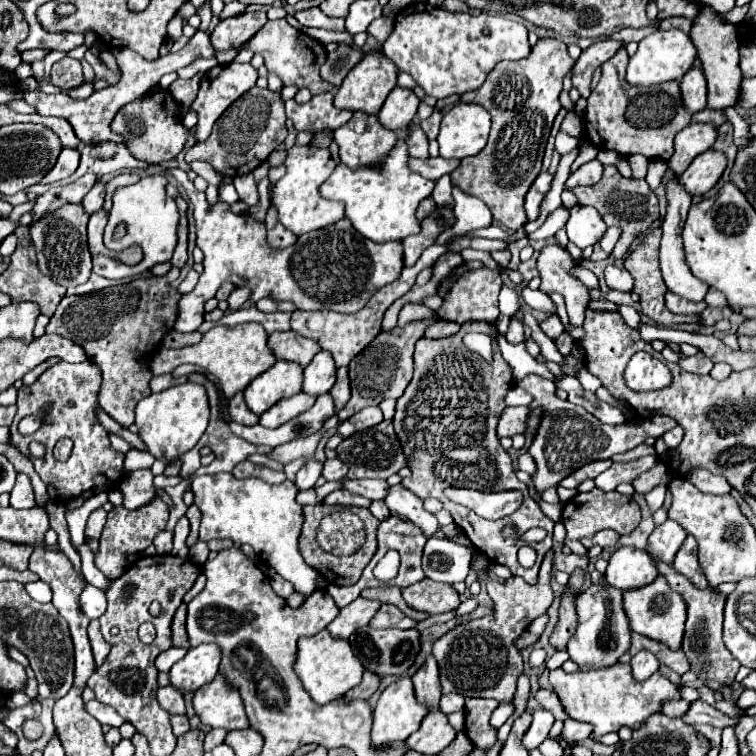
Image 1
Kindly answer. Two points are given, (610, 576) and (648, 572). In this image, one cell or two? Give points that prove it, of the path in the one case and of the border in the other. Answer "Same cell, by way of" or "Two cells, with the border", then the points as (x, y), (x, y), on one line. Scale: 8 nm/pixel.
Same cell, by way of (629, 572)

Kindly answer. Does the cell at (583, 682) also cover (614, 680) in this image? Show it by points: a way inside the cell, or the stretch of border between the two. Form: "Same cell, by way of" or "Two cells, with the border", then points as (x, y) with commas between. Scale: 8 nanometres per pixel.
Same cell, by way of (601, 690)

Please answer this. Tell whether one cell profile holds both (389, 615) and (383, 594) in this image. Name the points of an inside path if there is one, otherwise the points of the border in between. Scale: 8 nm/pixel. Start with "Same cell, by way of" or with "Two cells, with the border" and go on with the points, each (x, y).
Two cells, with the border (380, 605), (395, 605), (396, 607), (399, 607), (402, 610), (402, 613), (405, 613), (408, 617), (411, 617), (412, 619), (416, 620)

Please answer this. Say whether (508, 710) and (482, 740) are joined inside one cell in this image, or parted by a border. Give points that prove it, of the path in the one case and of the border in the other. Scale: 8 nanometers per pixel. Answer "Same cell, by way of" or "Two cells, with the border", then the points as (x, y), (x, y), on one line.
Two cells, with the border (497, 728), (495, 728), (490, 723), (490, 719), (492, 713), (499, 707), (499, 704)

